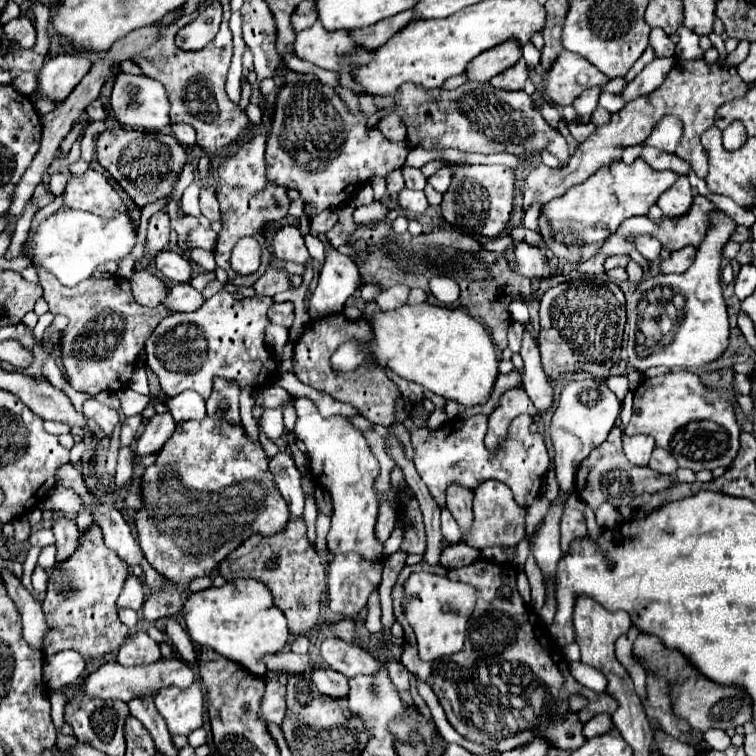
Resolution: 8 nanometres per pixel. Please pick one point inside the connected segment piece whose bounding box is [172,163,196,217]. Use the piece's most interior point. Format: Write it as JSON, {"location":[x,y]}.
{"location":[186,176]}

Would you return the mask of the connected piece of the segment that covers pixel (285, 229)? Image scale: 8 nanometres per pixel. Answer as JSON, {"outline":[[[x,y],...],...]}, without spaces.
{"outline":[[[281,226],[273,232],[273,254],[279,260],[305,264],[305,260],[309,258],[309,252],[297,226]]]}

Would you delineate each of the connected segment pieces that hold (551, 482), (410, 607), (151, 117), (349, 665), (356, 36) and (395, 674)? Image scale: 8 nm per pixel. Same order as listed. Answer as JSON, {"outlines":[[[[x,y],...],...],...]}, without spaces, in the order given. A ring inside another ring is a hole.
{"outlines":[[[[550,469],[545,477],[543,495],[552,502],[558,496],[558,483],[554,469]]],[[[416,572],[409,576],[405,592],[407,596],[403,598],[403,604],[407,610],[407,620],[415,630],[421,660],[437,660],[459,652],[467,639],[469,616],[477,602],[477,590],[465,582],[449,580],[447,576]],[[445,606],[449,608],[447,612]]],[[[119,70],[111,92],[111,112],[121,124],[141,132],[157,132],[169,126],[169,100],[165,88],[149,76],[133,76]]],[[[335,636],[321,644],[321,656],[329,668],[341,672],[347,678],[357,674],[373,674],[373,670],[379,666],[369,652]]],[[[405,10],[401,14],[395,14],[393,18],[385,18],[373,26],[367,26],[367,28],[361,28],[361,30],[353,30],[349,32],[351,38],[355,40],[355,44],[359,48],[365,48],[365,50],[375,50],[379,48],[381,44],[385,44],[395,32],[399,32],[403,26],[407,26],[413,18],[413,12],[411,10]]],[[[391,660],[391,662],[387,662],[387,668],[389,668],[389,676],[391,676],[391,680],[393,680],[393,684],[397,686],[397,690],[405,696],[403,700],[409,704],[411,702],[411,698],[409,698],[409,670],[405,668],[405,664],[403,662],[399,662],[399,660]]]]}

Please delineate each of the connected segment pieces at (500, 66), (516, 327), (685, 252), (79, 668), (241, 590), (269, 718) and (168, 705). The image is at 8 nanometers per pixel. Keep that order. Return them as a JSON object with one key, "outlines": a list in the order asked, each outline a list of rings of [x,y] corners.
{"outlines":[[[[501,42],[501,46],[495,46],[493,50],[485,50],[485,54],[473,58],[473,62],[469,62],[465,72],[469,80],[487,82],[489,78],[513,66],[519,58],[521,58],[521,46],[517,46],[517,42]]],[[[519,322],[511,324],[511,328],[509,328],[509,348],[511,348],[511,352],[519,352],[521,350],[523,330],[525,330],[523,324],[519,324]]],[[[687,246],[687,248],[681,248],[677,252],[671,252],[671,258],[661,262],[661,272],[663,274],[681,274],[681,272],[685,272],[693,264],[695,254],[697,254],[695,246]]],[[[64,650],[52,656],[46,656],[43,666],[43,681],[53,690],[59,690],[61,684],[77,684],[85,672],[87,662],[81,654],[73,650]]],[[[231,580],[221,588],[207,588],[203,592],[189,594],[183,606],[185,626],[197,646],[213,648],[223,658],[245,666],[251,674],[267,674],[263,658],[269,654],[279,654],[289,642],[287,618],[273,604],[273,596],[263,582],[257,580]]],[[[269,680],[261,700],[261,720],[265,724],[281,724],[285,716],[285,686]]],[[[199,684],[187,690],[169,686],[155,694],[155,706],[167,720],[171,736],[189,736],[193,730],[203,726],[203,690]]]]}

